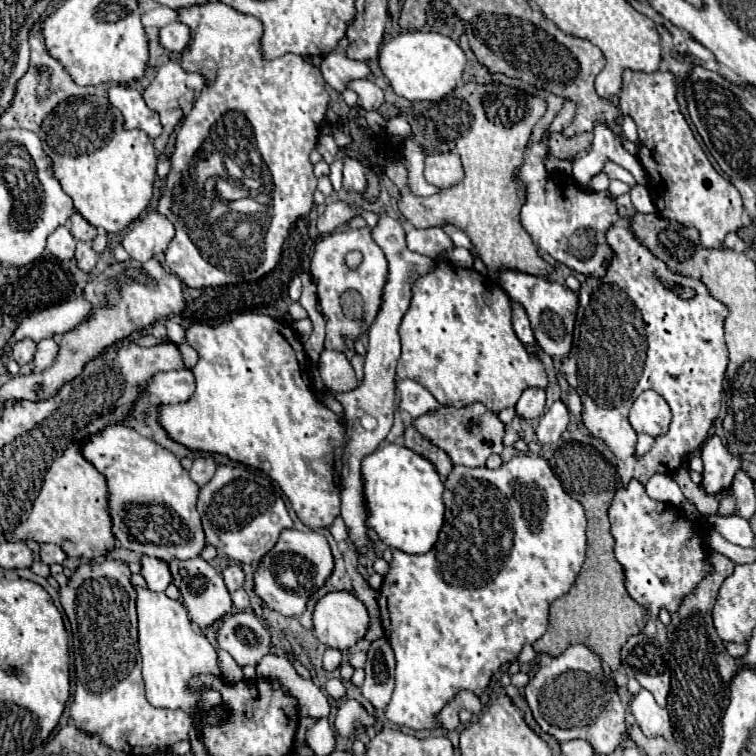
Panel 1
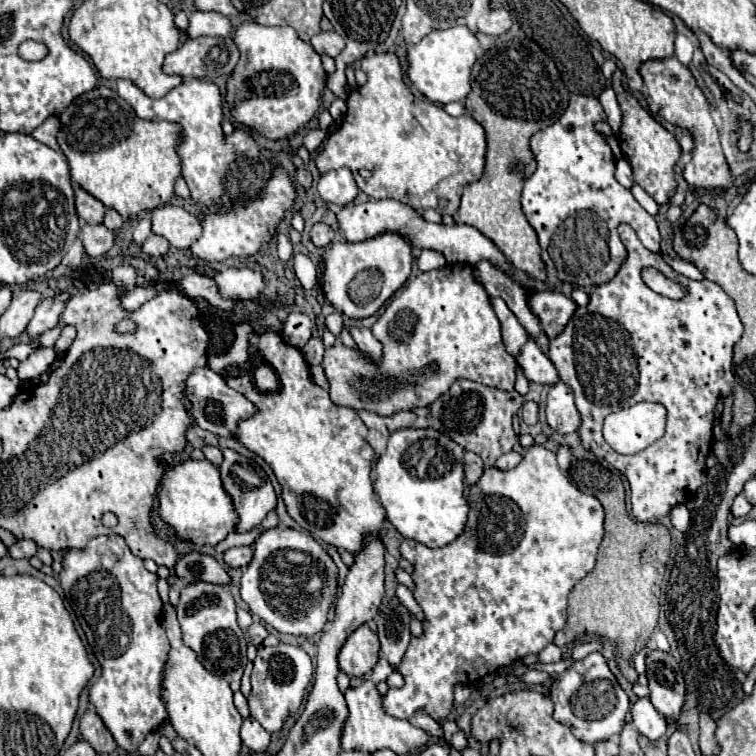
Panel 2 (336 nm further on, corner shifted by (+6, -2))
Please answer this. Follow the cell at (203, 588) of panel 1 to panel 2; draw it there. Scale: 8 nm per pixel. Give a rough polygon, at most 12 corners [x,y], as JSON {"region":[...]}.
{"region":[[200,581],[176,611],[184,645],[240,691],[246,637],[232,595]]}

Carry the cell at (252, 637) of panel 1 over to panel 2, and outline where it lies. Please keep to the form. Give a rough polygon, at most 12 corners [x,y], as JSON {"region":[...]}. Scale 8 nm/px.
{"region":[[258,647],[250,713],[278,733],[312,679],[310,655]]}

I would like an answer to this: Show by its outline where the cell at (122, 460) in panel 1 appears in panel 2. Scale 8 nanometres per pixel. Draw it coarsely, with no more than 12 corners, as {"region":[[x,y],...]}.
{"region":[[210,461],[170,467],[160,515],[180,539],[218,545],[236,509]]}

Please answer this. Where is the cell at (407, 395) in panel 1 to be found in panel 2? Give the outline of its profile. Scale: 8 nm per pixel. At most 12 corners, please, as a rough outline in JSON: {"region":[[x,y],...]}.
{"region":[[348,327],[356,345],[372,361],[382,357],[382,345],[366,327]]}

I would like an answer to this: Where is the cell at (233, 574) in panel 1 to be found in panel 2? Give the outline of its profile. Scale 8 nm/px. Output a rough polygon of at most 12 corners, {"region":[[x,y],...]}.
{"region":[[232,547],[224,553],[226,565],[246,567],[252,547]]}

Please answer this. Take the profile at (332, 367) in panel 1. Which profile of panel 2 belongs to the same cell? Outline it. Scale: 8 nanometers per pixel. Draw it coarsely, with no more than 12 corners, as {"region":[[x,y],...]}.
{"region":[[468,263],[420,273],[372,325],[376,363],[342,343],[336,405],[432,405],[456,379],[514,389]]}

